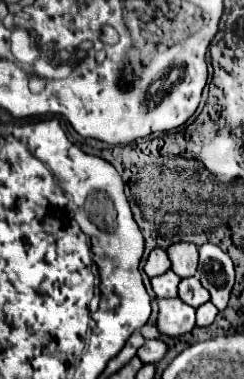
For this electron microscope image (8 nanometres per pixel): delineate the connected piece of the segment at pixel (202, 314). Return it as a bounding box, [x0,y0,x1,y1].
[197,303,217,327]

